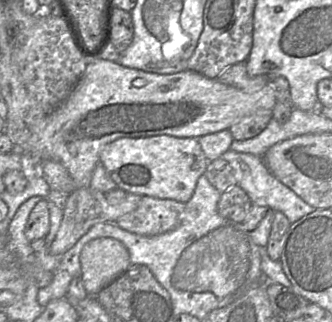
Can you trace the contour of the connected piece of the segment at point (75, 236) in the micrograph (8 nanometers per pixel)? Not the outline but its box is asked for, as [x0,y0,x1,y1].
[49,187,144,254]

